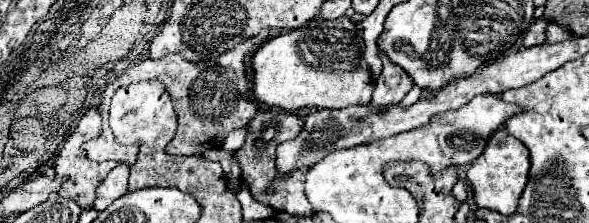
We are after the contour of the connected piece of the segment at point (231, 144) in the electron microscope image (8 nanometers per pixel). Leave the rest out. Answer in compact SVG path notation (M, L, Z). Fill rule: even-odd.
M237 128L237 130L233 130L233 132L223 140L221 146L223 146L225 150L233 150L233 152L235 152L235 150L245 142L245 134L247 134L245 128Z

